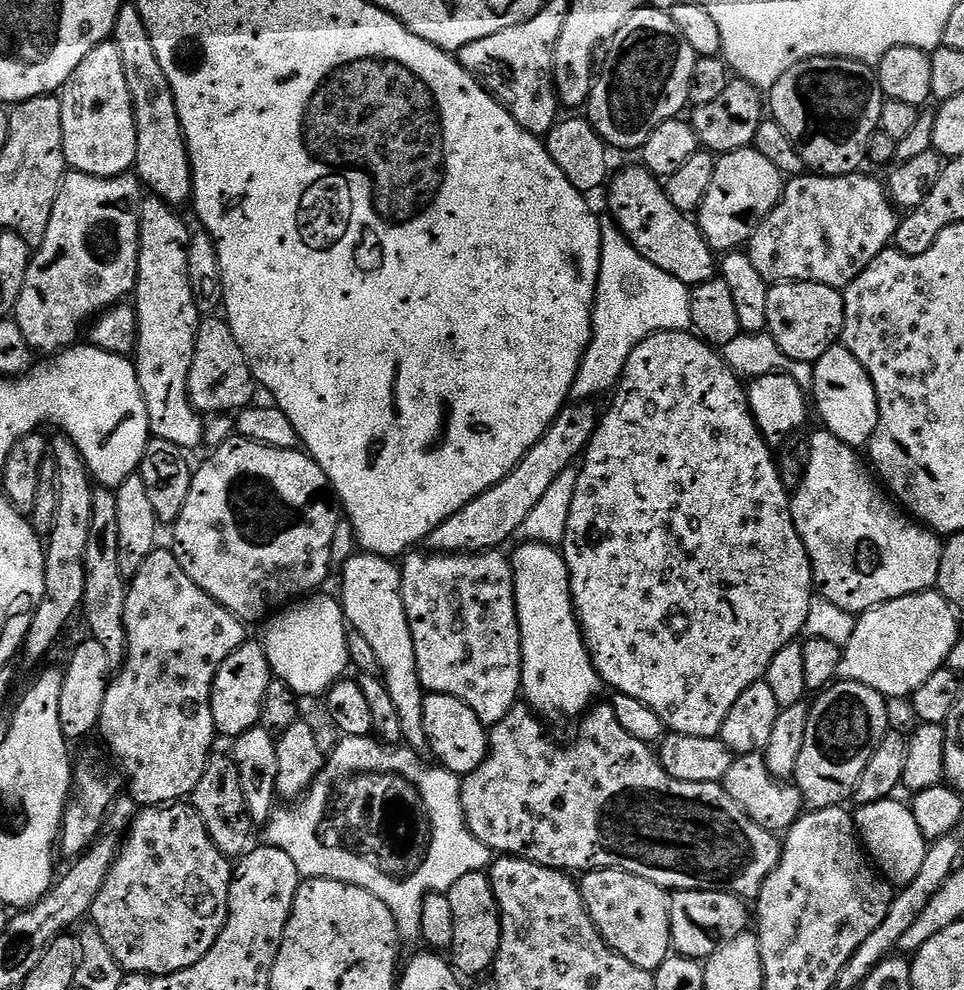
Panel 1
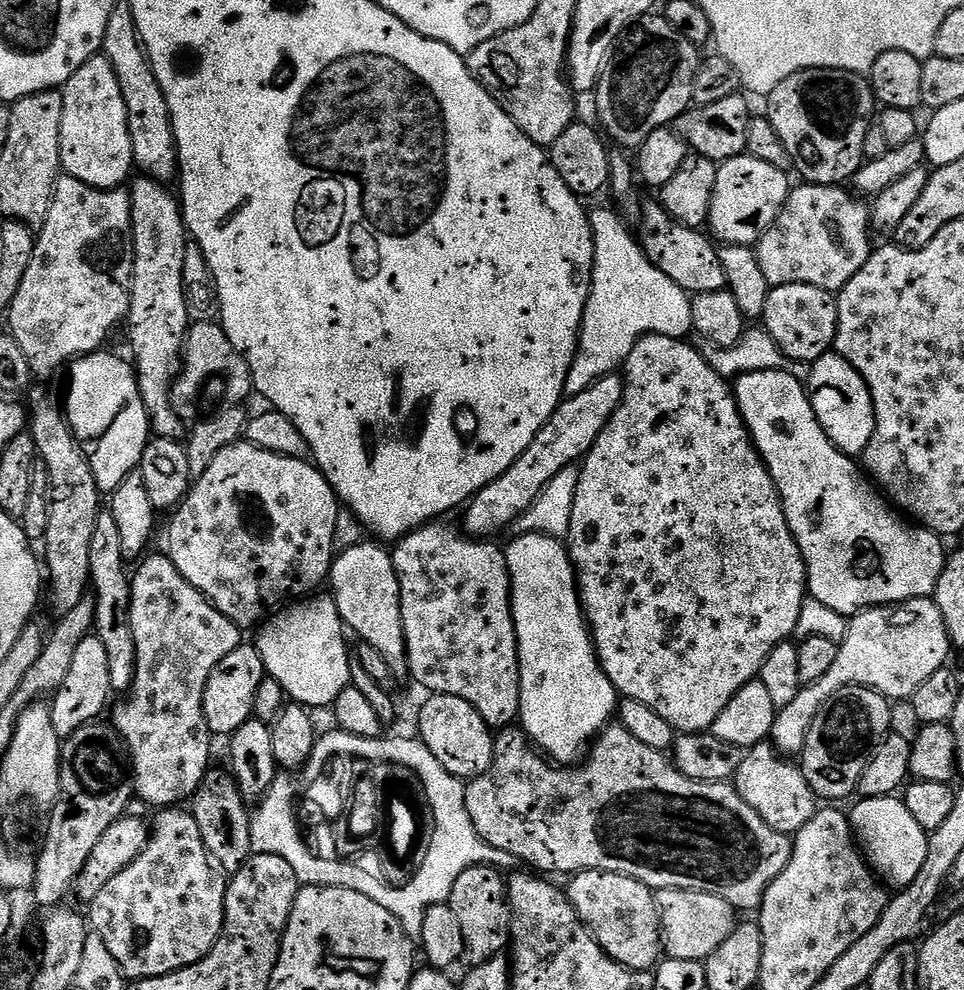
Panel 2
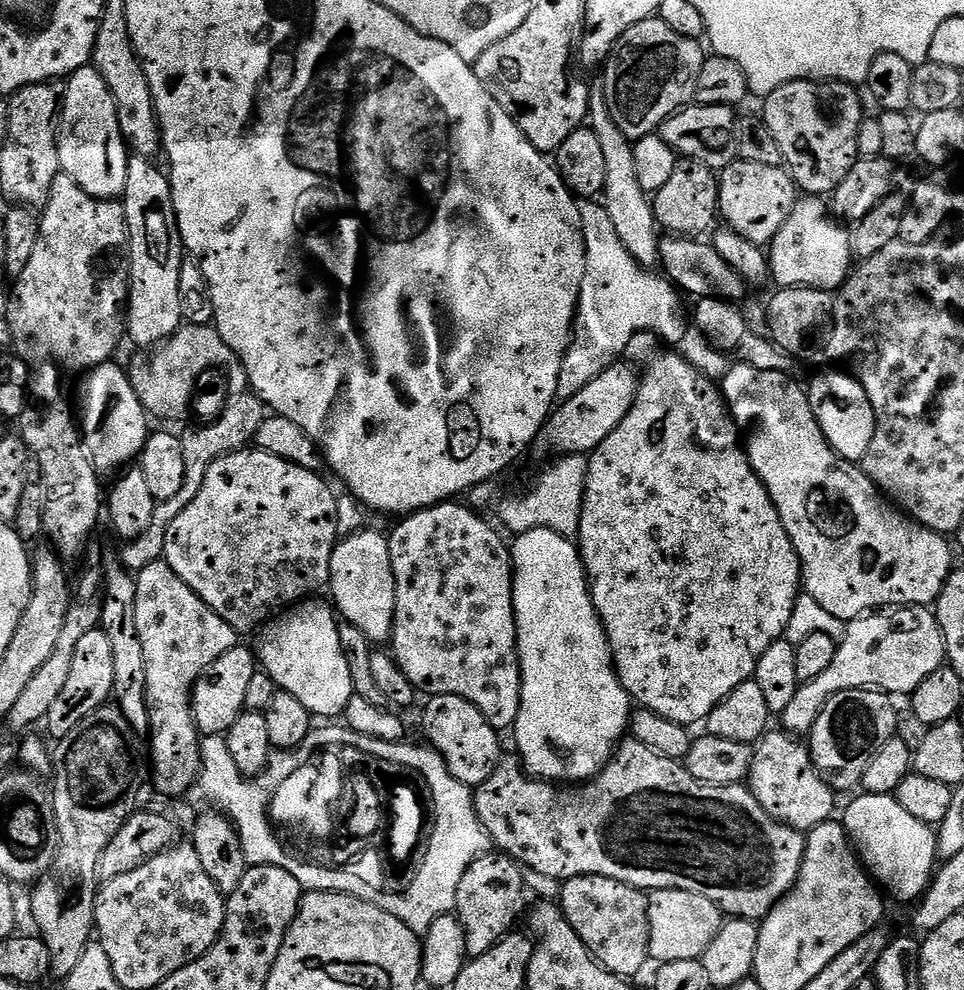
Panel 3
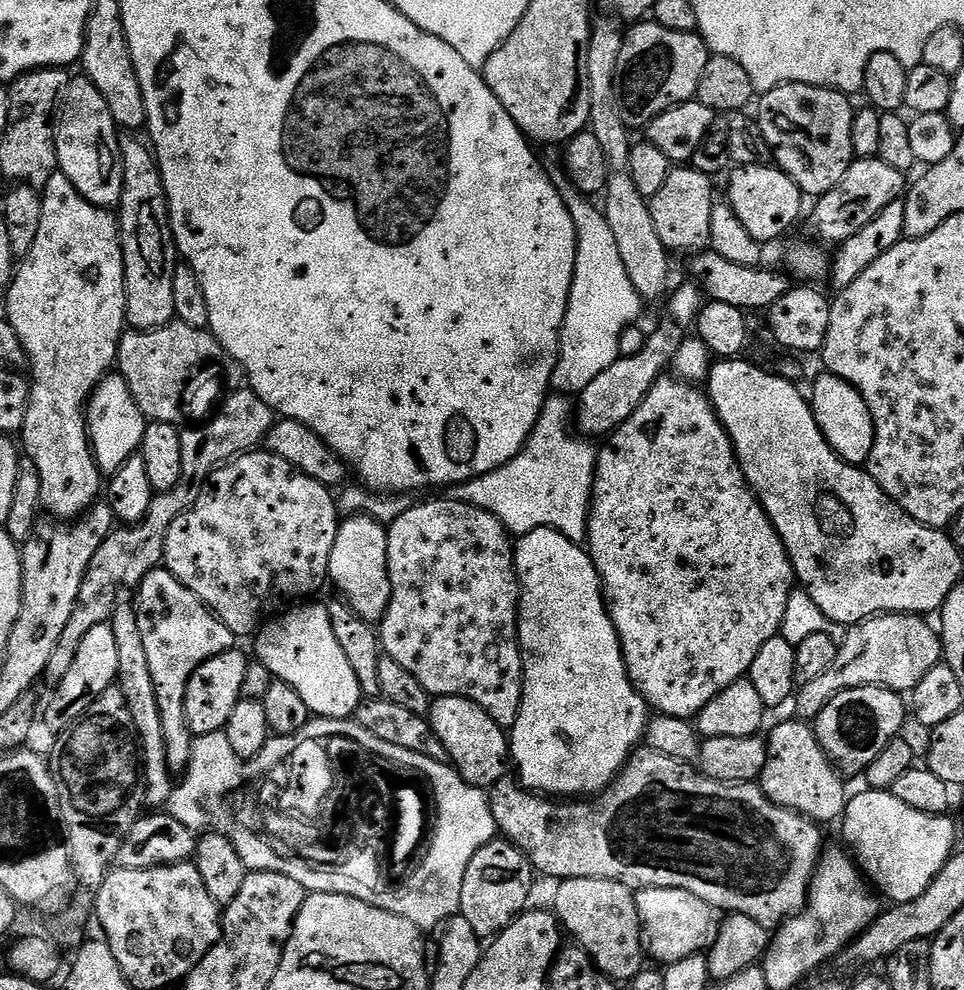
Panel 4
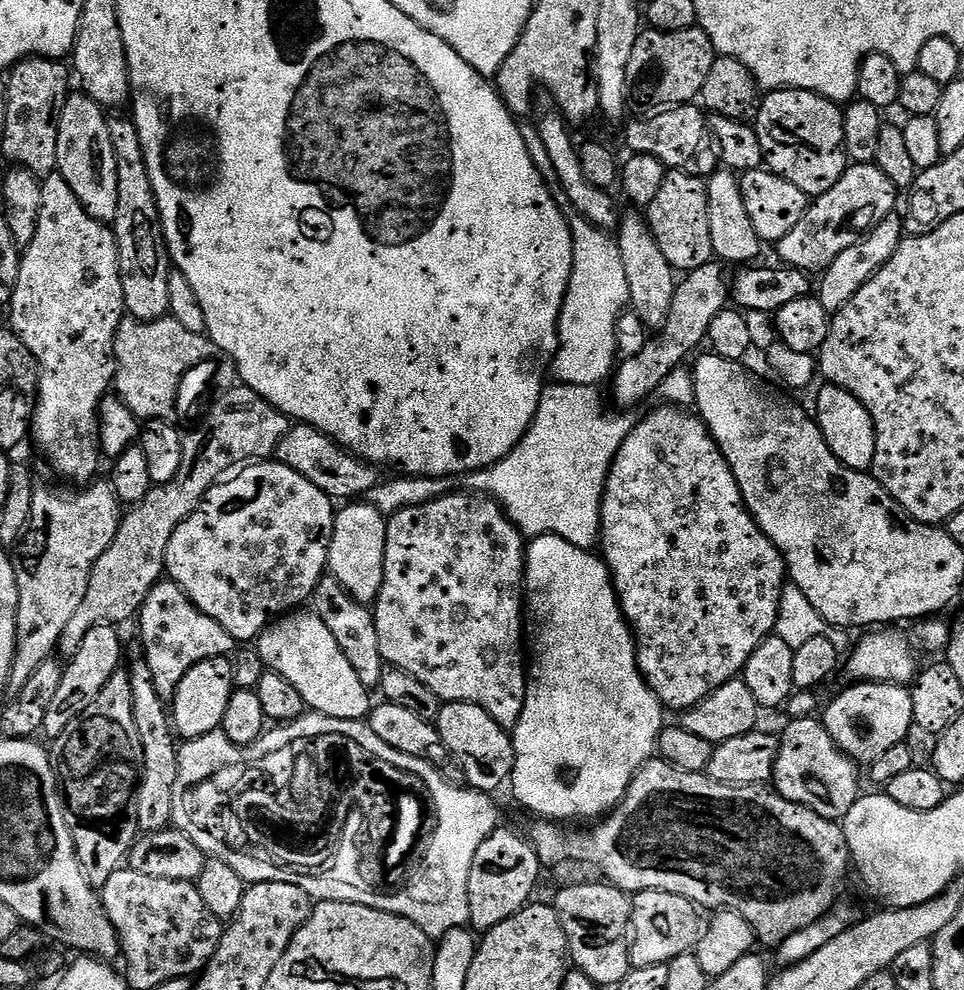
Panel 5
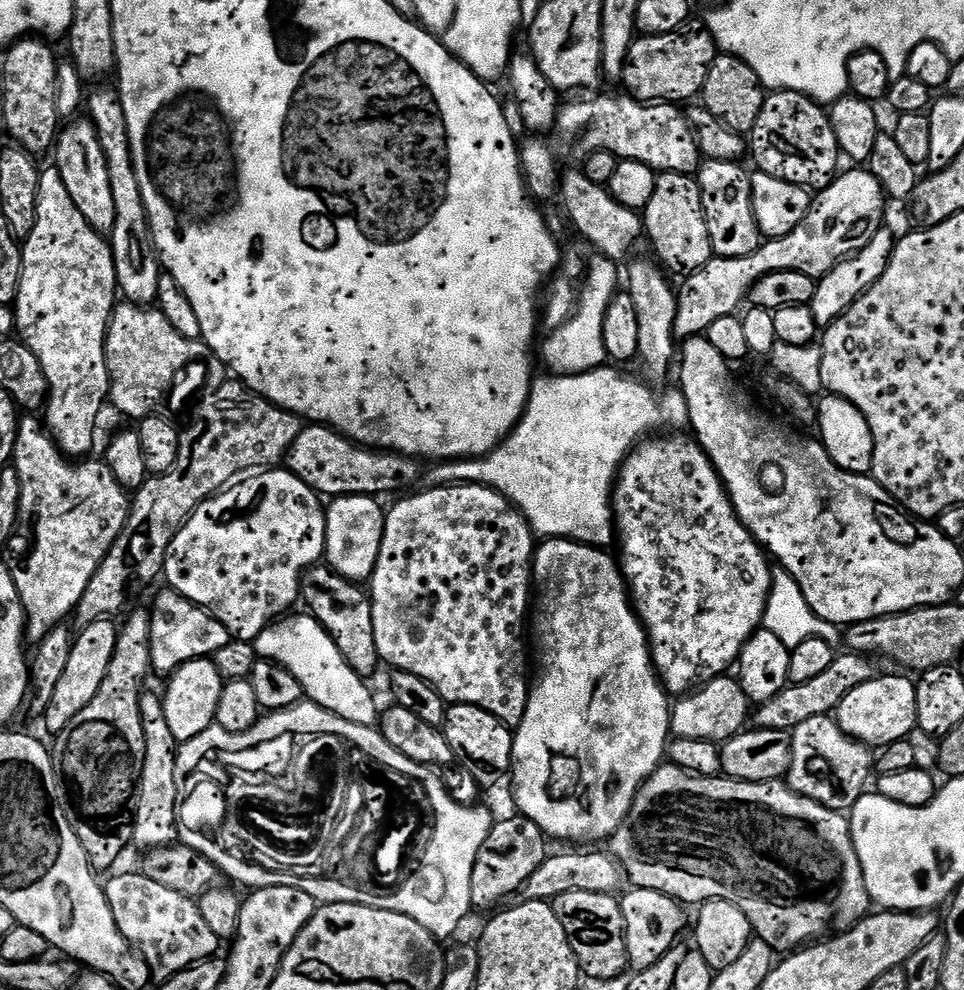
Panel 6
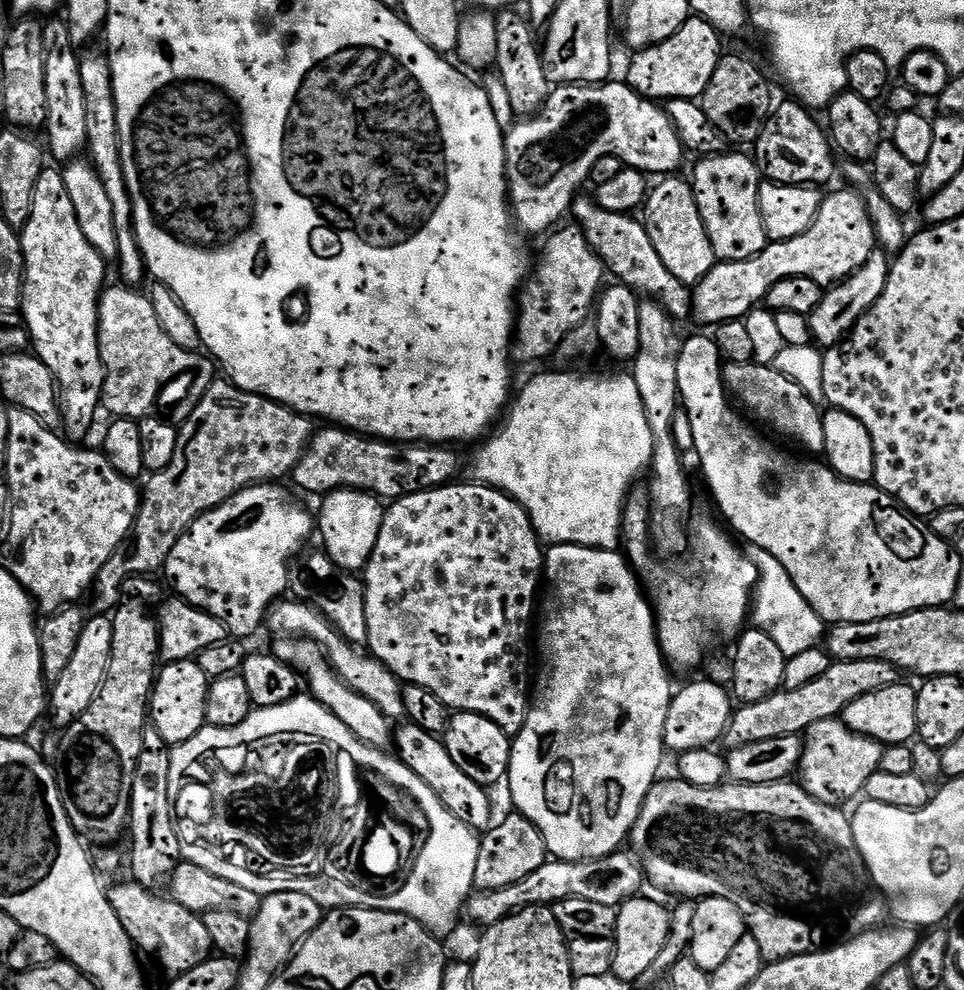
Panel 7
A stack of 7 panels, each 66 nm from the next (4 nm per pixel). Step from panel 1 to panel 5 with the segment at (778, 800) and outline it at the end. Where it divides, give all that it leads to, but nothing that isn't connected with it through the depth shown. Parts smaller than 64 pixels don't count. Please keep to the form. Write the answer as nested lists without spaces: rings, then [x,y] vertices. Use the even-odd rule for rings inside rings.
[[[801,716],[789,719],[787,722],[789,724],[785,726],[784,733],[779,733],[778,736],[780,745],[772,771],[771,787],[782,798],[814,810],[814,814],[822,814],[822,818],[837,822],[843,821],[844,816],[850,814],[854,802],[862,795],[862,789],[860,789],[861,769],[855,760],[844,755],[844,751],[830,738],[830,734],[819,719],[812,716]]]

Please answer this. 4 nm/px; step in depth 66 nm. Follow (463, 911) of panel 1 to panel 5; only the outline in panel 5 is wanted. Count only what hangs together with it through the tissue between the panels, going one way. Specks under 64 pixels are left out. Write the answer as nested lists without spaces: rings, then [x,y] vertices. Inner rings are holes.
[[[497,827],[474,854],[468,883],[468,924],[477,933],[490,931],[498,922],[506,922],[533,899],[532,891],[540,880],[542,865],[527,835],[519,836],[512,828]]]

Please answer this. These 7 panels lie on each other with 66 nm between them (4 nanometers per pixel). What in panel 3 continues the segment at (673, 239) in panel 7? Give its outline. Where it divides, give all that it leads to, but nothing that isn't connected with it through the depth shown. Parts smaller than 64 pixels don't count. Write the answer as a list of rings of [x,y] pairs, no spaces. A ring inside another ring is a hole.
[[[677,159],[674,175],[662,185],[662,190],[651,197],[651,201],[656,223],[665,233],[689,238],[703,237],[713,231],[718,220],[720,178],[717,169],[697,160]]]

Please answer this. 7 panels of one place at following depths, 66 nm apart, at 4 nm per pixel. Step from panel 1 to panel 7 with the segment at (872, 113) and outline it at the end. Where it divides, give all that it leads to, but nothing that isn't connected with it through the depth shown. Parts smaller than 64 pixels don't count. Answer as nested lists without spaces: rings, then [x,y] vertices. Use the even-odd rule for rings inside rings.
[[[777,103],[764,128],[762,137],[762,145],[764,144],[763,175],[773,184],[824,186],[836,168],[835,162],[832,161],[834,145],[829,133],[822,127],[821,121],[819,124],[812,117],[815,115],[803,103],[795,103]]]

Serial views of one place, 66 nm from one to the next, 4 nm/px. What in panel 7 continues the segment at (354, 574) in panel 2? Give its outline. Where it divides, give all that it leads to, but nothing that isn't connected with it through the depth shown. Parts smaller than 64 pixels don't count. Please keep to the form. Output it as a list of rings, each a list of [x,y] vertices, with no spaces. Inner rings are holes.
[[[339,488],[323,497],[321,504],[324,505],[320,508],[320,516],[318,512],[318,536],[324,539],[323,551],[339,568],[359,573],[374,554],[374,546],[378,546],[378,534],[386,511],[381,497],[357,488]]]

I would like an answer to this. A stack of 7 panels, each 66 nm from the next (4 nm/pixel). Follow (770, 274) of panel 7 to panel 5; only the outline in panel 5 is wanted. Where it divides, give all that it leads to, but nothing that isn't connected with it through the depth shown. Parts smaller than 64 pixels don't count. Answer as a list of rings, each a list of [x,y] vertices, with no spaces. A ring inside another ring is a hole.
[[[849,163],[848,169],[826,190],[826,194],[815,197],[804,211],[803,218],[776,245],[780,255],[779,263],[789,268],[799,268],[809,274],[819,273],[828,268],[842,250],[850,250],[857,242],[866,236],[878,222],[893,215],[896,209],[898,190],[880,167],[874,164]],[[713,262],[687,273],[676,285],[674,302],[670,302],[670,314],[666,314],[664,327],[653,335],[656,336],[653,340],[652,337],[645,339],[642,350],[625,355],[619,361],[610,380],[612,400],[617,404],[617,409],[632,410],[628,408],[642,403],[655,392],[659,393],[670,372],[681,367],[686,361],[684,359],[699,344],[703,345],[707,341],[710,322],[714,322],[716,315],[725,311],[730,304],[730,280],[727,275],[724,277],[719,267],[723,268]]]

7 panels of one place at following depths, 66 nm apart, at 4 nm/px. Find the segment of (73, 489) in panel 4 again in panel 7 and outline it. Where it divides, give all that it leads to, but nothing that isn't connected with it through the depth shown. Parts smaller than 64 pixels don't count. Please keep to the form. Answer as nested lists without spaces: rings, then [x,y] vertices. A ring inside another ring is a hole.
[[[56,166],[45,167],[43,174],[38,178],[38,186],[34,186],[34,208],[30,210],[30,218],[26,226],[19,233],[20,245],[24,251],[24,294],[22,297],[22,315],[28,327],[28,338],[31,351],[39,360],[46,362],[54,374],[57,385],[60,389],[60,415],[62,417],[62,432],[69,441],[84,442],[92,432],[92,423],[96,420],[96,411],[99,413],[104,399],[104,363],[100,357],[98,346],[98,334],[100,333],[100,294],[106,287],[104,281],[104,267],[106,261],[99,250],[86,240],[86,234],[82,234],[82,226],[78,226],[78,214],[74,214],[74,202],[70,202],[70,194],[66,194],[66,182],[64,173]]]

